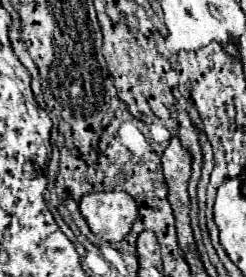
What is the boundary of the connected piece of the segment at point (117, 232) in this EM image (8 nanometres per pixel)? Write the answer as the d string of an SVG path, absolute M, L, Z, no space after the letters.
M120 190L86 194L80 200L80 212L90 230L106 242L122 240L138 216L134 198Z

